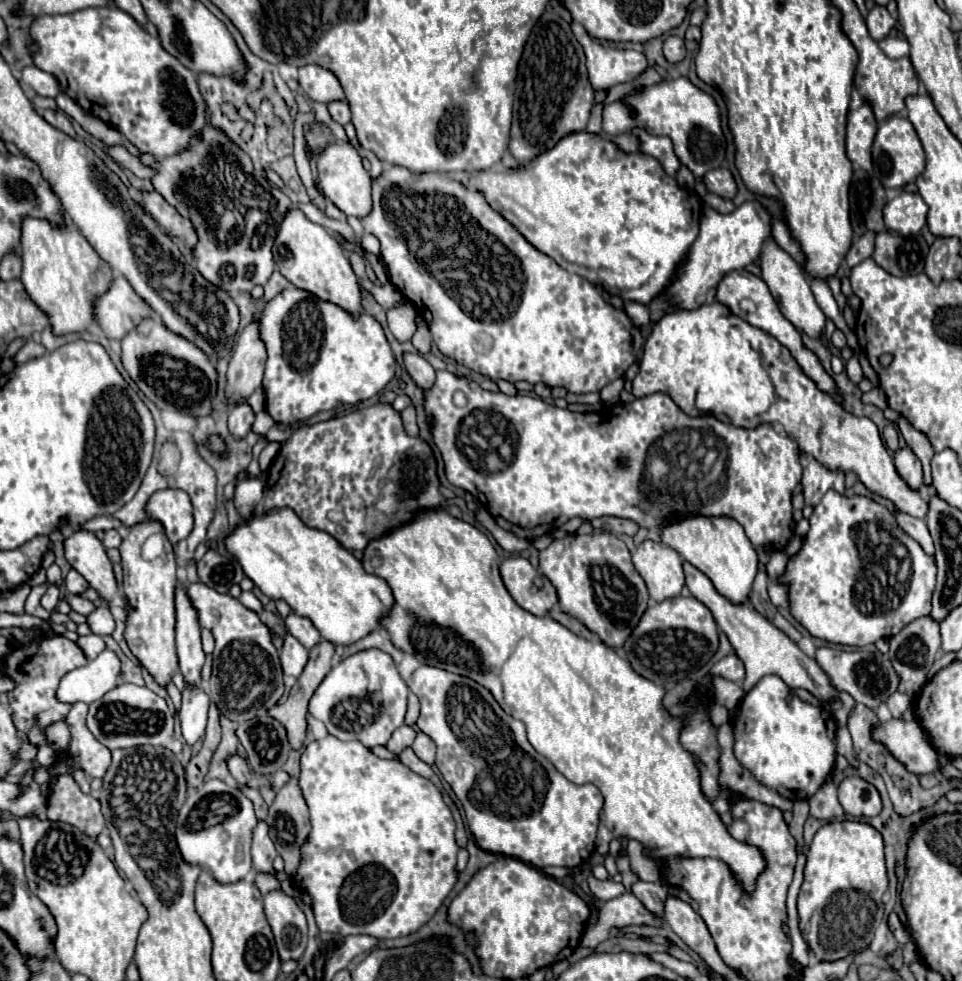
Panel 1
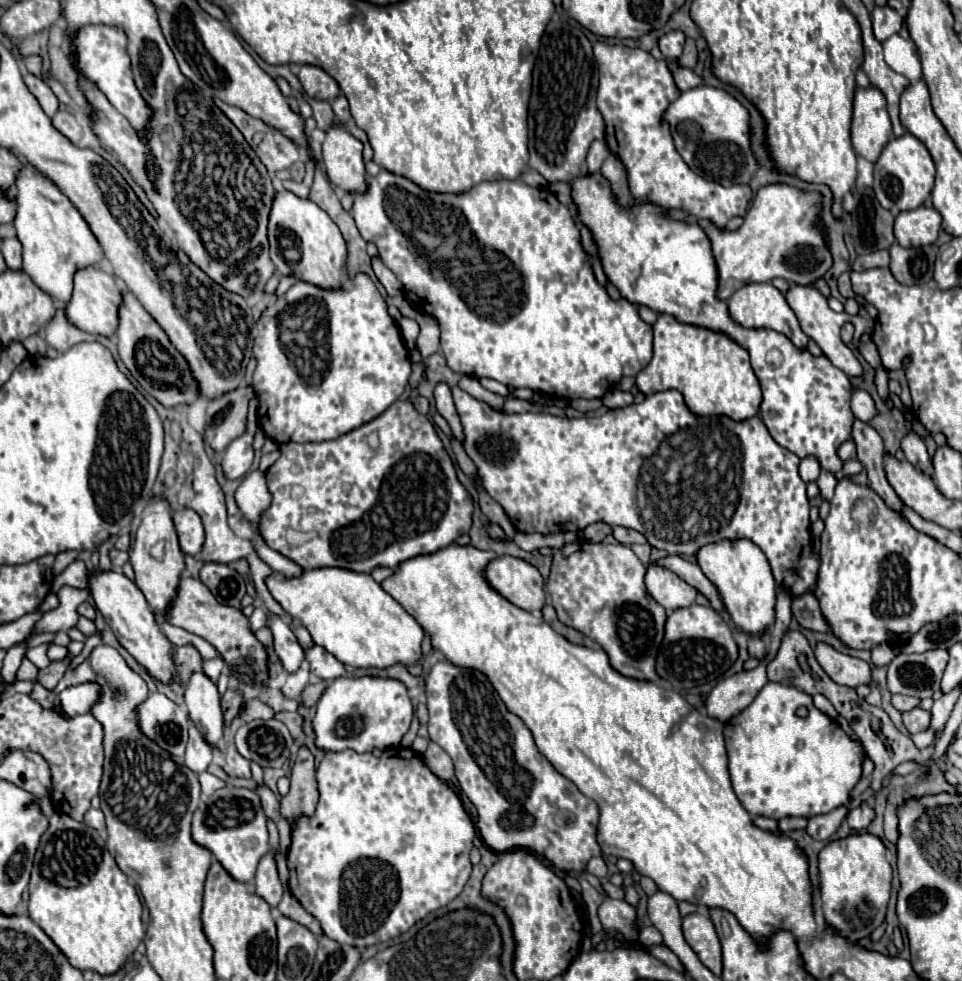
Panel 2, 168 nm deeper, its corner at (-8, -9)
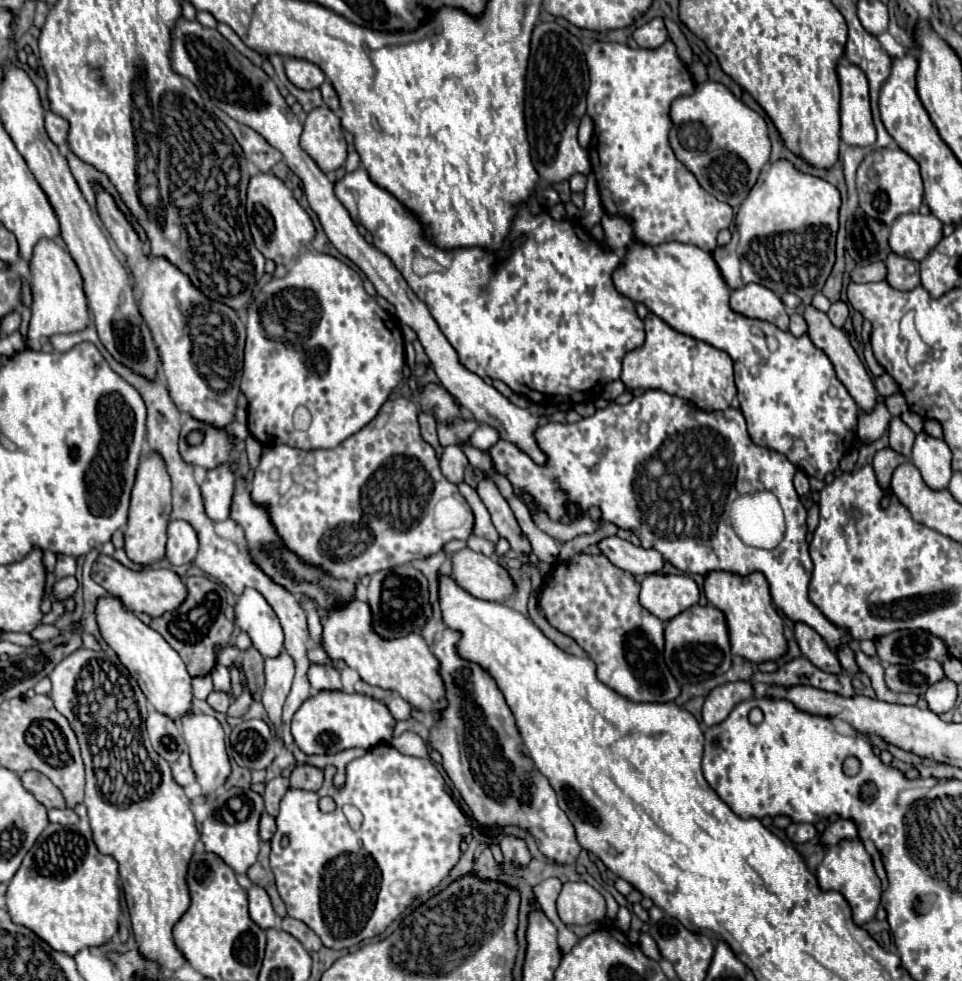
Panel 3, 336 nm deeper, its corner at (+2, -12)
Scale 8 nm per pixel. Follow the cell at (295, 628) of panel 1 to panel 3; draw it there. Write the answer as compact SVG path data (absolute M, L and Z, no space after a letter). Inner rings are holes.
M311 664L309 666L309 682L313 690L341 690L339 672L331 664Z

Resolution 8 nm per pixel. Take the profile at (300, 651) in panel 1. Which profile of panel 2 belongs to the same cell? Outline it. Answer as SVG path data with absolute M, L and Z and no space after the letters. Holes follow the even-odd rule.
M273 613L267 615L267 627L271 629L273 647L275 647L279 661L283 663L283 667L289 673L293 673L295 669L299 669L301 659L303 659L303 649L297 641L295 633L291 631L291 627L279 615L273 615Z

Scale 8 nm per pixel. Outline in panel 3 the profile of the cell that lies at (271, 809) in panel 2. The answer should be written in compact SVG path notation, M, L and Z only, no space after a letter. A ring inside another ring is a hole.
M267 812L261 814L261 820L259 820L259 836L261 840L271 840L275 832L275 818L271 818Z

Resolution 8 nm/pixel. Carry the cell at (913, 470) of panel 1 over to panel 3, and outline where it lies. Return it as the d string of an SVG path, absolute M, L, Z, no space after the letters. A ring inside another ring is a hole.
M893 418L891 420L891 426L889 426L889 446L905 456L907 460L911 458L911 450L913 450L913 440L915 440L915 434L911 432L911 428L901 420L901 418Z

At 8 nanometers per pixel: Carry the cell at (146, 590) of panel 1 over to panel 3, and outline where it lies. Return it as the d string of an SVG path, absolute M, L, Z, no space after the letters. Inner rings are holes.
M149 452L137 470L137 480L131 492L129 522L125 528L125 552L139 566L153 566L165 556L165 530L171 514L171 482L159 454Z

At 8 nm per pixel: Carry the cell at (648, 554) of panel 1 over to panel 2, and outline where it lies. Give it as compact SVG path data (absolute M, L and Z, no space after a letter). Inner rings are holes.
M655 563L649 565L647 569L645 585L649 595L667 611L689 607L697 597L695 587L687 585L681 577L677 577L669 569L663 569L661 565L655 565Z

